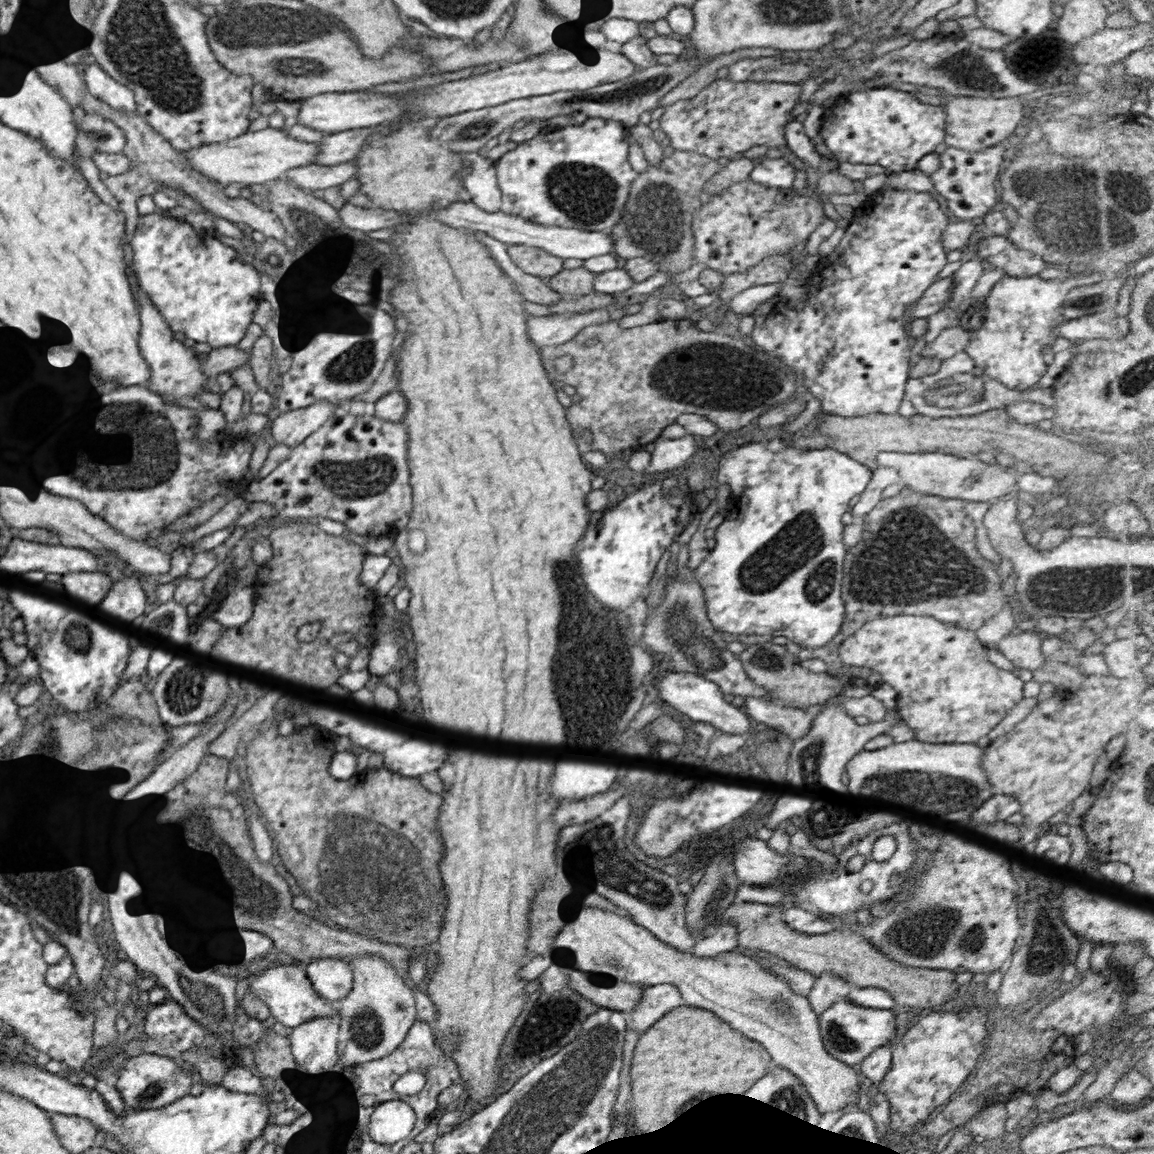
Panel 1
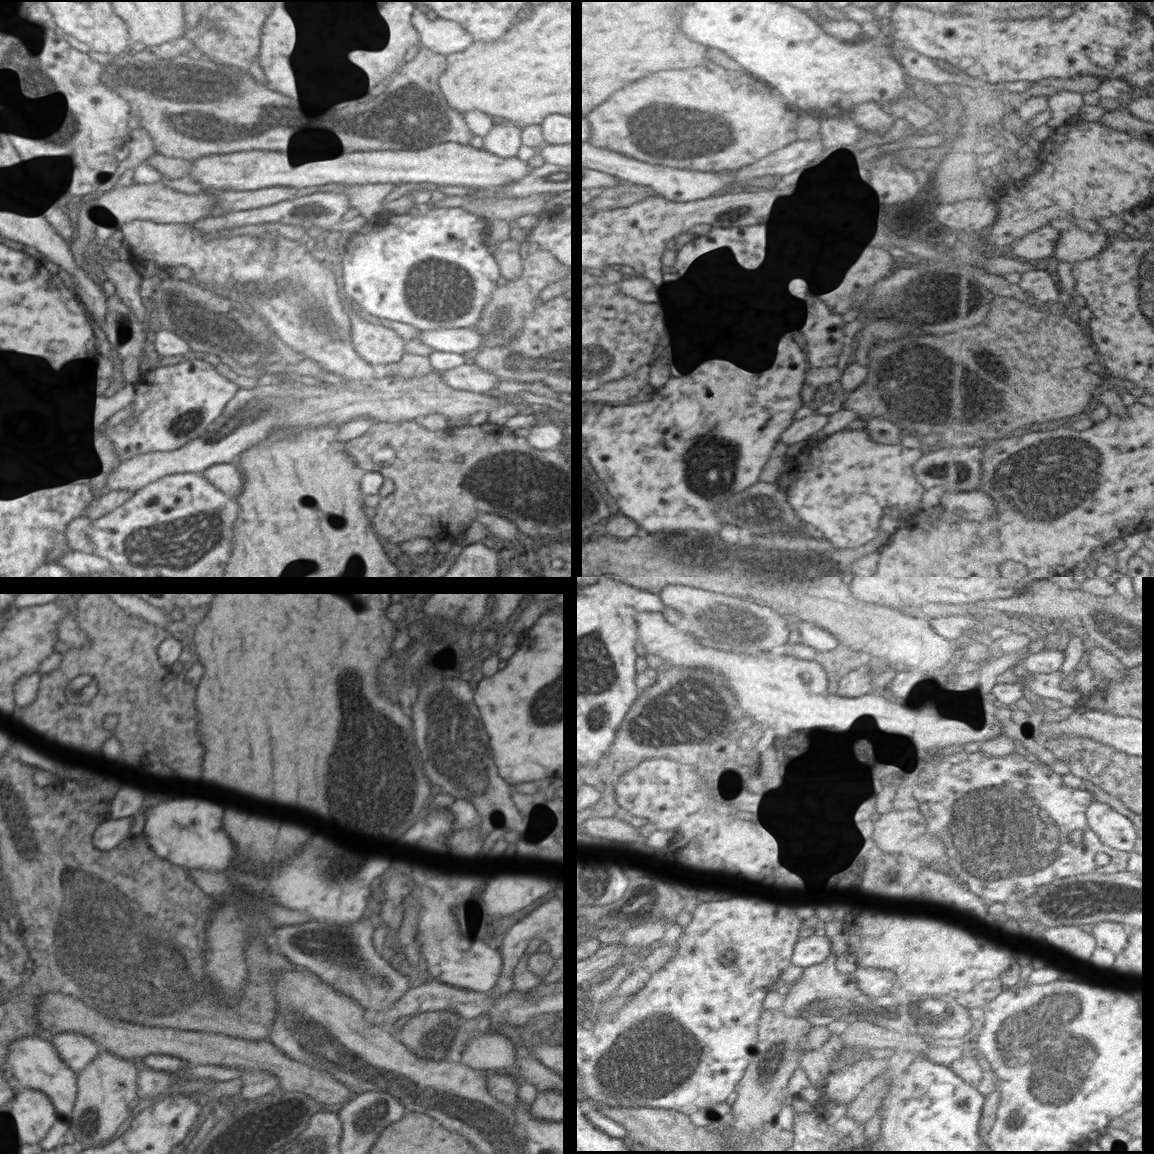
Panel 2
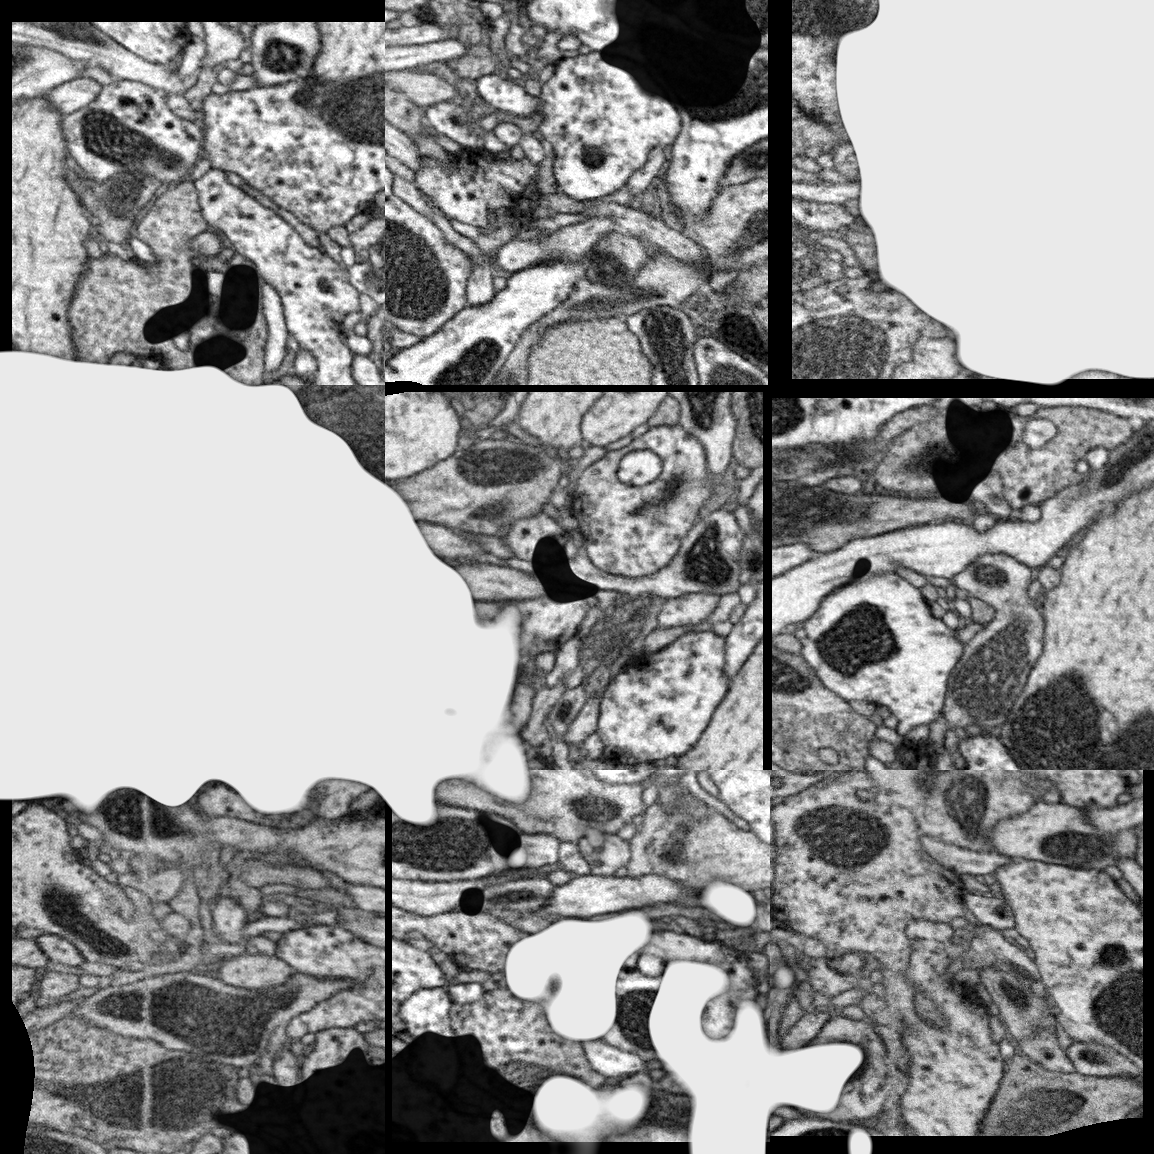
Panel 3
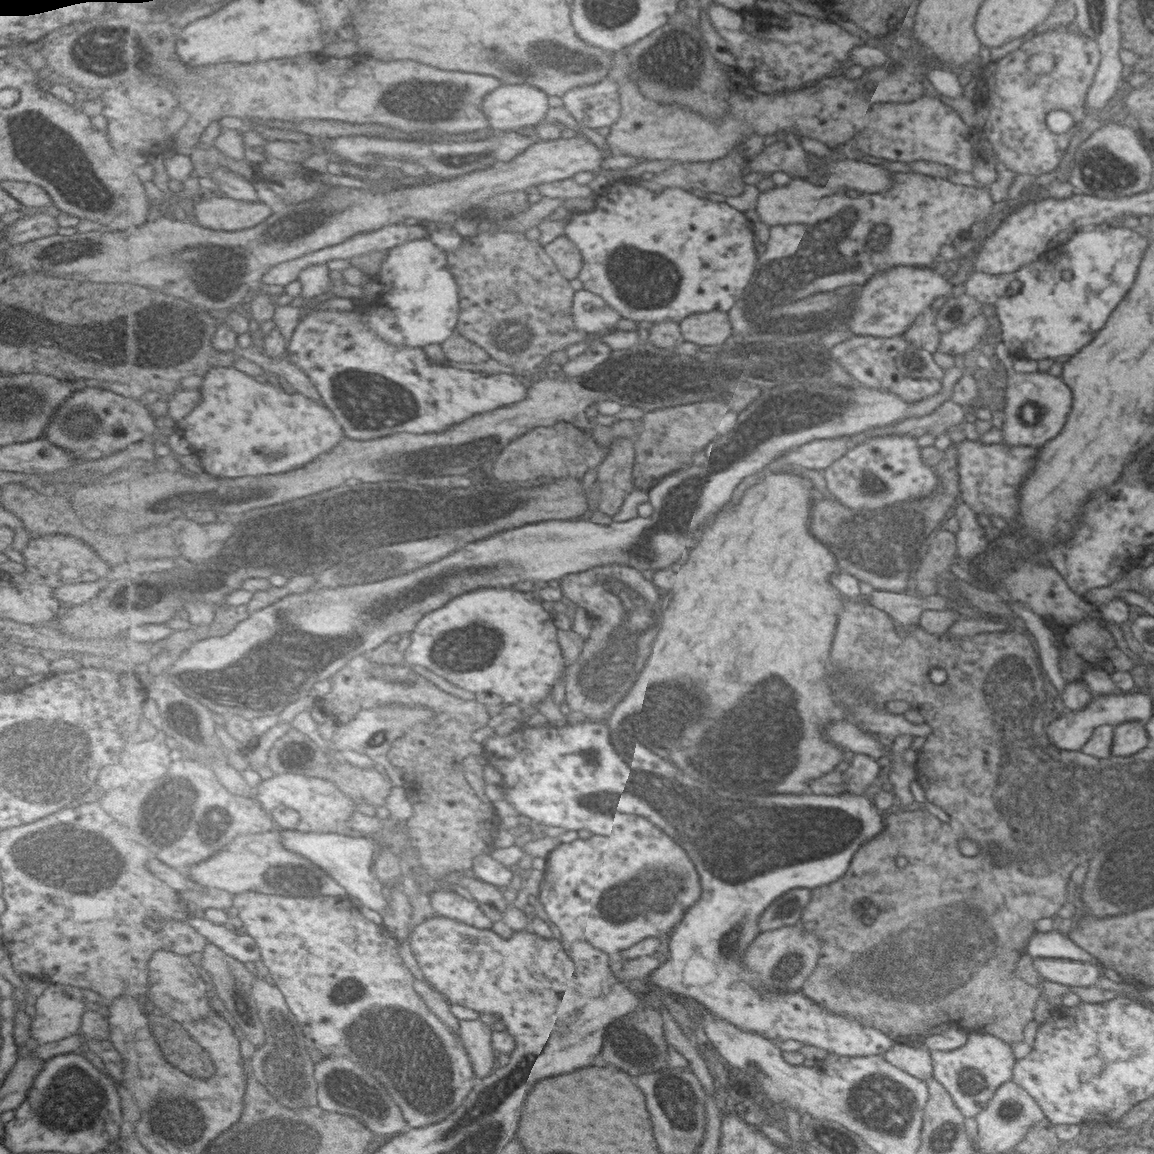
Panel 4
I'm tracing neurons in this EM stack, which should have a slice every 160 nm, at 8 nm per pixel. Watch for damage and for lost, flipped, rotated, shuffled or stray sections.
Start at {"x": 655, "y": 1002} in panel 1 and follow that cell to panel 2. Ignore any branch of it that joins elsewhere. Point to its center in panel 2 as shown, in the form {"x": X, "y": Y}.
{"x": 361, "y": 1116}

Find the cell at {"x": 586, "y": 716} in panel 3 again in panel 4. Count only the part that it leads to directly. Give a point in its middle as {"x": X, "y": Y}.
{"x": 964, "y": 339}

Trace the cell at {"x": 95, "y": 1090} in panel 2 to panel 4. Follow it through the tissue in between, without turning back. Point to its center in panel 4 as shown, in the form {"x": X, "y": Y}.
{"x": 945, "y": 1141}

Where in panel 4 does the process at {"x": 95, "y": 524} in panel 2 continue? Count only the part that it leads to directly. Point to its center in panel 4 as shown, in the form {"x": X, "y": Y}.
{"x": 882, "y": 471}

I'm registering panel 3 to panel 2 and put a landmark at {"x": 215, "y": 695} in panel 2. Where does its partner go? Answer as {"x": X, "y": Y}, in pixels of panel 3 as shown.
{"x": 75, "y": 280}

